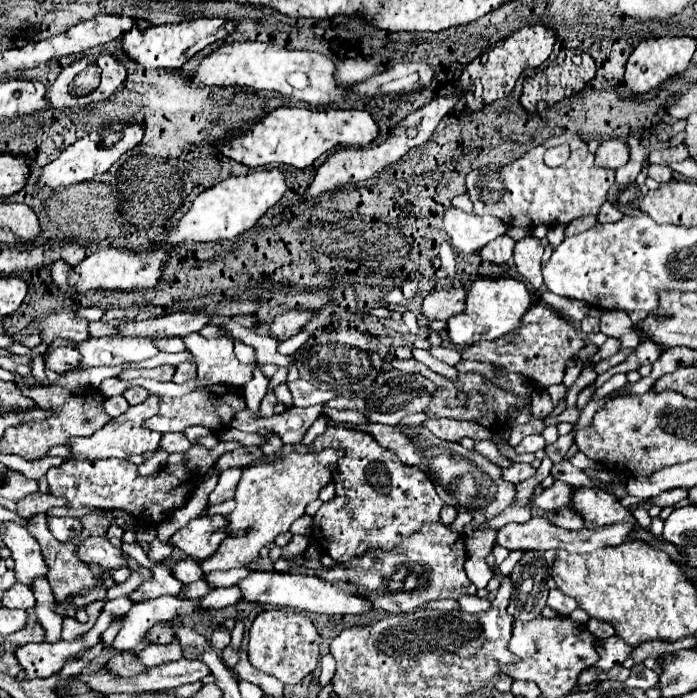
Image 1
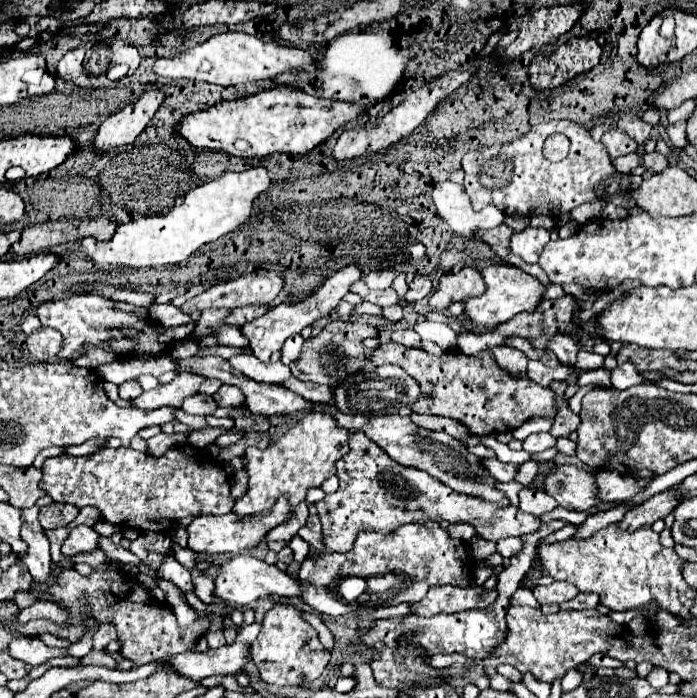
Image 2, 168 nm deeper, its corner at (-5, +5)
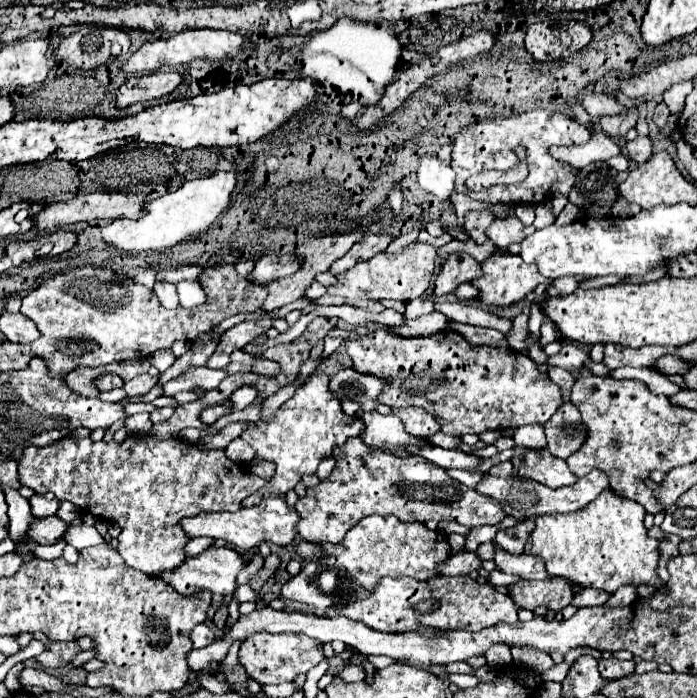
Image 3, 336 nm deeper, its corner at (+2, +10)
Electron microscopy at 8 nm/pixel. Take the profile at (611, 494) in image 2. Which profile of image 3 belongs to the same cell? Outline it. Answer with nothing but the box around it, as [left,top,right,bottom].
[476,469,610,519]

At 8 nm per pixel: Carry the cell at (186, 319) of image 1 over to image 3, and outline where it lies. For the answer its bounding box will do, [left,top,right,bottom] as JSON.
[250,255,300,287]

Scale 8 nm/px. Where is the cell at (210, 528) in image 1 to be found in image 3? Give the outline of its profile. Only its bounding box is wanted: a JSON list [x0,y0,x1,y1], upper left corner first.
[180,495,298,551]

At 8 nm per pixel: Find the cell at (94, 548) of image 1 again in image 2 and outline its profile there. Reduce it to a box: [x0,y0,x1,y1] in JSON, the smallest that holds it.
[61,526,99,558]

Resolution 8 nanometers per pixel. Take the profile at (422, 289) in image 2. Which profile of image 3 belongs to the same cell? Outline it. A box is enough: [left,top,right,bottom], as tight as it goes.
[328,241,436,303]

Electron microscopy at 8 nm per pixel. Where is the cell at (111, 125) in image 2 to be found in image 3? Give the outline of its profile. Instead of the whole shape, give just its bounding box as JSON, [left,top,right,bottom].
[116,73,182,109]

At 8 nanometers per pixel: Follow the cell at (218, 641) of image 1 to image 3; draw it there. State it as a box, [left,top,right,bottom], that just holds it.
[190,625,216,649]

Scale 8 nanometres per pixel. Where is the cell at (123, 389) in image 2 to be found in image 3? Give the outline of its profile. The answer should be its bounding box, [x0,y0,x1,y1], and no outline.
[96,375,124,391]

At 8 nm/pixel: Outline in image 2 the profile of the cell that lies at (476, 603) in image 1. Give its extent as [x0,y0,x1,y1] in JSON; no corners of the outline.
[411,586,497,616]

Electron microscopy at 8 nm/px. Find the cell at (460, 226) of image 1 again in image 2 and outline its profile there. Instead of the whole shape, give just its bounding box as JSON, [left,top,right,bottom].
[431,180,503,236]

